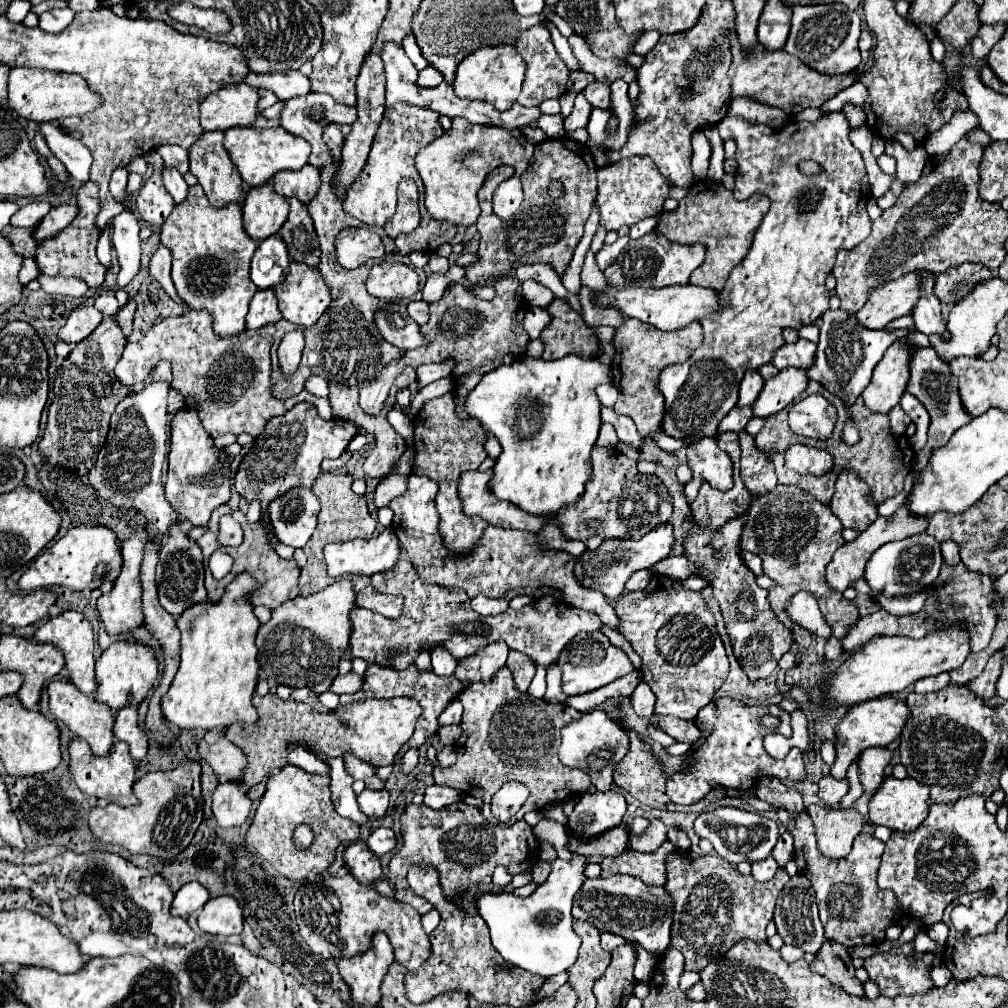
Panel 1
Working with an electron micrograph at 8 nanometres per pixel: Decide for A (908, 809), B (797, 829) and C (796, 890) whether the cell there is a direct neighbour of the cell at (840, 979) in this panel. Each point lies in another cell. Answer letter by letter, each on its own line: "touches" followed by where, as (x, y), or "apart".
A: apart
B: touches (838, 942)
C: touches (820, 947)

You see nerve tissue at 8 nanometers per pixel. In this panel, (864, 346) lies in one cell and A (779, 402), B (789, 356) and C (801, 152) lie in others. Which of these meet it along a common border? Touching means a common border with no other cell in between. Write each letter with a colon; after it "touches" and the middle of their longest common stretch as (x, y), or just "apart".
A: touches (806, 374)
B: touches (814, 358)
C: touches (822, 314)

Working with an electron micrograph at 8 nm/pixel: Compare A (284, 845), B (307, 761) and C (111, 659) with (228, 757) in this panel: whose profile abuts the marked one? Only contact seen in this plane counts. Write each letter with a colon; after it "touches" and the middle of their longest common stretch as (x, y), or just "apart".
A: apart
B: apart
C: apart

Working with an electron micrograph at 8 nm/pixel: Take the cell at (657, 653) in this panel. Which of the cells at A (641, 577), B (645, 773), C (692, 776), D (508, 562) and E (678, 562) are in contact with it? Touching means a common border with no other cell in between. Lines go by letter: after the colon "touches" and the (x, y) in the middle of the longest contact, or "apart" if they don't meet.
A: touches (642, 588)
B: apart
C: touches (703, 707)
D: touches (617, 617)
E: touches (666, 576)

